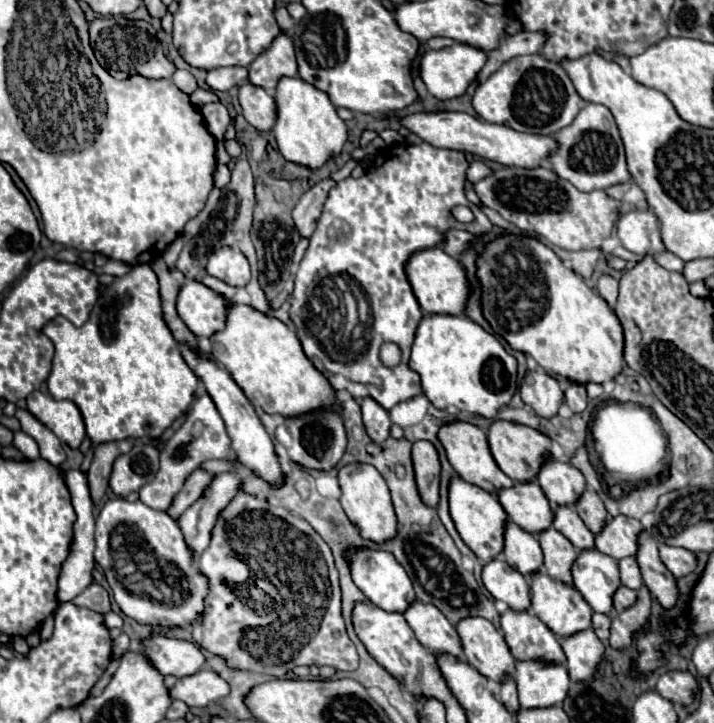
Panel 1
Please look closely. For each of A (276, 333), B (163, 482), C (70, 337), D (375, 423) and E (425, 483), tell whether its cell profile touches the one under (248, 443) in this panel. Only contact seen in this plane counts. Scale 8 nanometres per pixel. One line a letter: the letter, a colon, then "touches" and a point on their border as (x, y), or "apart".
A: touches (238, 385)
B: touches (222, 420)
C: touches (189, 365)
D: apart
E: apart

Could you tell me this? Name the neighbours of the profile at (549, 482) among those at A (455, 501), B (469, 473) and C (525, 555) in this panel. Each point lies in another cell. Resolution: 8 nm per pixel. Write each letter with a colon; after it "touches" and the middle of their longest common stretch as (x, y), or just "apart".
A: apart
B: apart
C: apart

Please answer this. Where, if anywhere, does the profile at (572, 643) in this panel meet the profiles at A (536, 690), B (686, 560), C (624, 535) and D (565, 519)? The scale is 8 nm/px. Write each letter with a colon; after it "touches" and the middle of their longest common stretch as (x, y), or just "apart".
A: touches (567, 672)
B: apart
C: apart
D: apart

